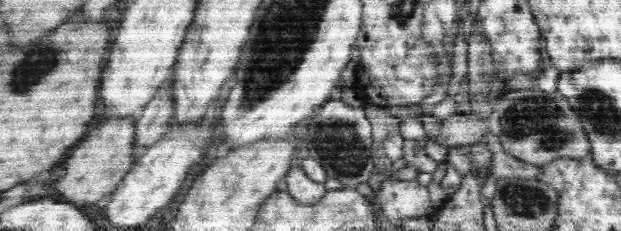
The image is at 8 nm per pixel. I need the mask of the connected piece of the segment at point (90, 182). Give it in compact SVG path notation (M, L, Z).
M135 117L112 119L108 123L102 123L96 131L92 131L84 141L80 141L74 147L74 151L64 163L66 175L58 179L54 185L54 189L62 197L60 200L80 207L92 205L121 185L122 178L138 161L136 145L133 145L134 136L136 136L136 119Z

